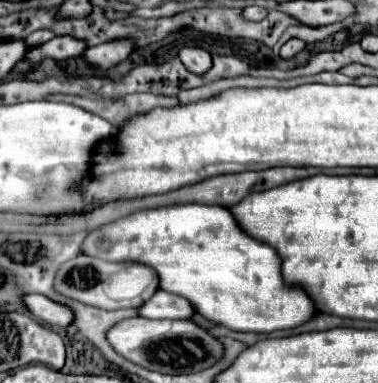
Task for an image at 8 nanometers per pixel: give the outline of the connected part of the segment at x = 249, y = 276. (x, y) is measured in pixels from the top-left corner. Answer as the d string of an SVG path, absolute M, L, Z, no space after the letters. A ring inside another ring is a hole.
M189 203L131 213L91 231L83 243L83 253L151 265L159 273L161 289L189 297L195 311L205 319L235 331L293 329L317 315L315 301L307 291L283 281L279 253L249 237L233 213L221 205Z

